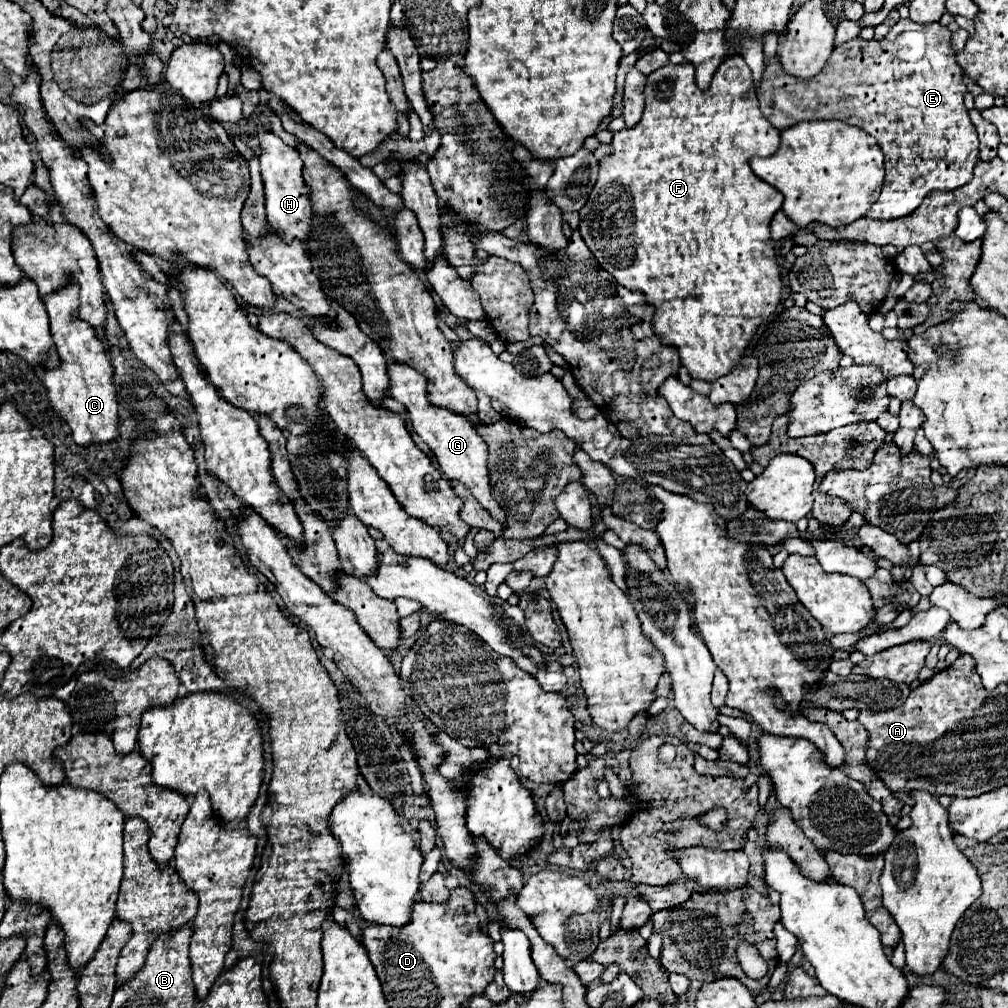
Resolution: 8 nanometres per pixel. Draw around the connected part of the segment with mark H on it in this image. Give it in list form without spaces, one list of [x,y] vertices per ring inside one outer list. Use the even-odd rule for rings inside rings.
[[[258,125],[258,135],[262,153],[260,153],[260,167],[262,167],[262,179],[266,187],[266,215],[268,223],[272,229],[284,239],[284,243],[292,243],[294,239],[298,241],[308,241],[310,237],[310,225],[312,225],[312,203],[310,203],[310,189],[304,183],[302,177],[302,159],[296,149],[288,147],[280,137],[274,133],[266,133],[264,127]]]

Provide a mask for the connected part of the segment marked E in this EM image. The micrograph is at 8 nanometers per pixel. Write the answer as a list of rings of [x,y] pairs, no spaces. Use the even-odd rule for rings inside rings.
[[[900,19],[882,41],[864,41],[854,37],[836,47],[824,65],[824,71],[808,83],[792,79],[780,71],[780,63],[774,57],[764,69],[764,79],[756,91],[762,115],[778,129],[788,129],[798,121],[810,119],[840,119],[856,125],[878,139],[886,157],[886,179],[878,201],[868,209],[868,219],[900,219],[920,207],[924,197],[932,191],[954,191],[972,179],[972,171],[978,157],[978,135],[964,107],[964,71],[954,59],[951,47],[952,33],[940,23],[928,27]]]

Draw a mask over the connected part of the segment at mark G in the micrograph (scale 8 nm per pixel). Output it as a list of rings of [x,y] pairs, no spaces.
[[[392,363],[388,365],[388,375],[390,375],[390,391],[396,401],[400,401],[412,419],[412,429],[416,435],[432,449],[442,473],[448,479],[456,479],[464,483],[472,495],[478,499],[478,503],[498,521],[506,527],[506,517],[498,501],[492,497],[492,487],[490,487],[490,475],[488,475],[488,447],[484,439],[474,431],[474,425],[464,419],[462,415],[450,413],[448,409],[434,407],[428,403],[428,393],[426,393],[426,379],[414,371],[408,365],[402,363]]]

